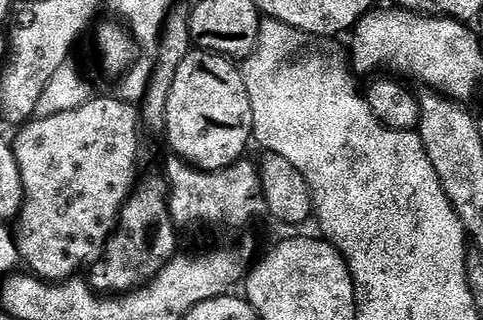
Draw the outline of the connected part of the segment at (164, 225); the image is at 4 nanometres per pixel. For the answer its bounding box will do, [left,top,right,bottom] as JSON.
[89,176,179,295]

